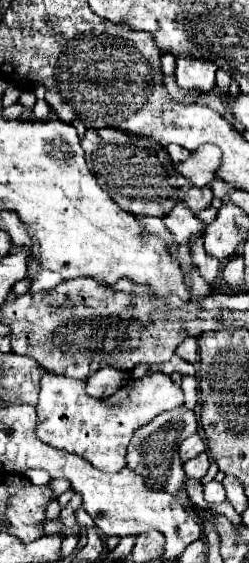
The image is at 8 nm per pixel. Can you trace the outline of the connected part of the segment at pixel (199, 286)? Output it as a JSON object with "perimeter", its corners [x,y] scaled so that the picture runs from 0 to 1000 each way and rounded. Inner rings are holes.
{"perimeter":[[[775,474],[775,485],[767,485],[767,496],[759,496],[759,510],[767,510],[767,517],[783,520],[783,524],[839,524],[839,517],[847,517],[847,510],[807,496],[807,488],[799,488],[799,481]]]}

